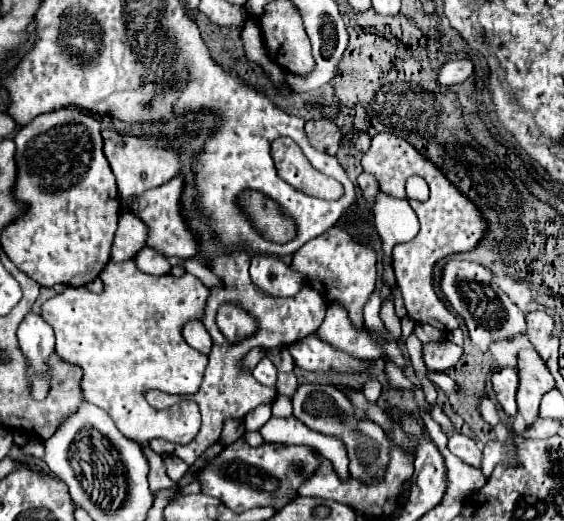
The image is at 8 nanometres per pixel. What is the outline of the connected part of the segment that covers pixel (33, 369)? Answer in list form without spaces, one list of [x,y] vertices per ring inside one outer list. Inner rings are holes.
[[[29,311],[25,319],[19,325],[17,339],[21,345],[23,355],[27,357],[27,373],[29,373],[29,385],[35,399],[45,399],[49,391],[49,381],[45,377],[47,357],[53,353],[55,347],[55,335],[49,323],[41,319],[41,315]]]

